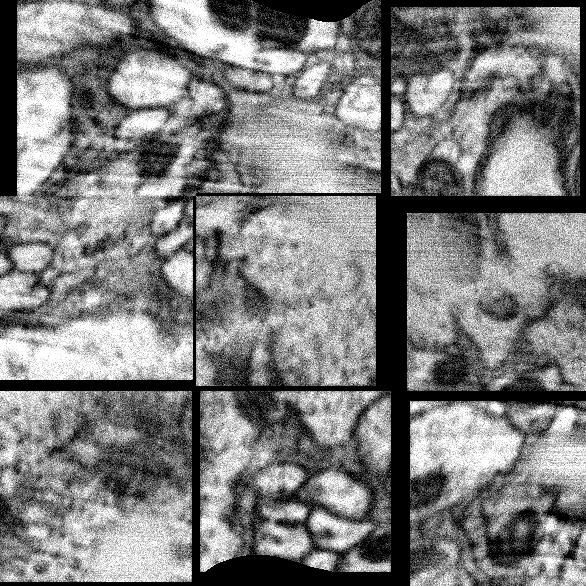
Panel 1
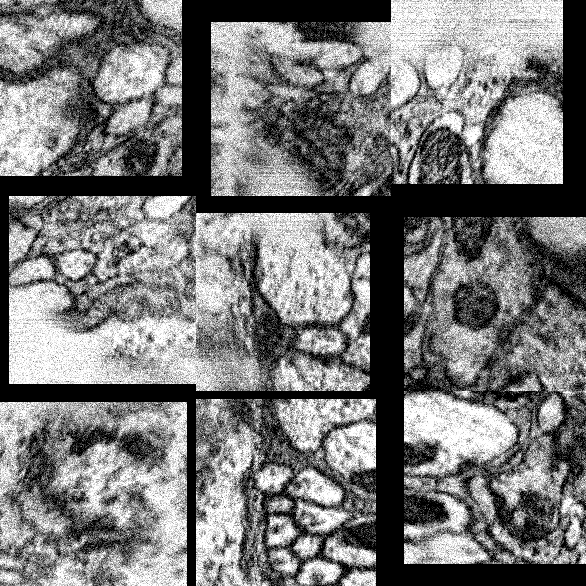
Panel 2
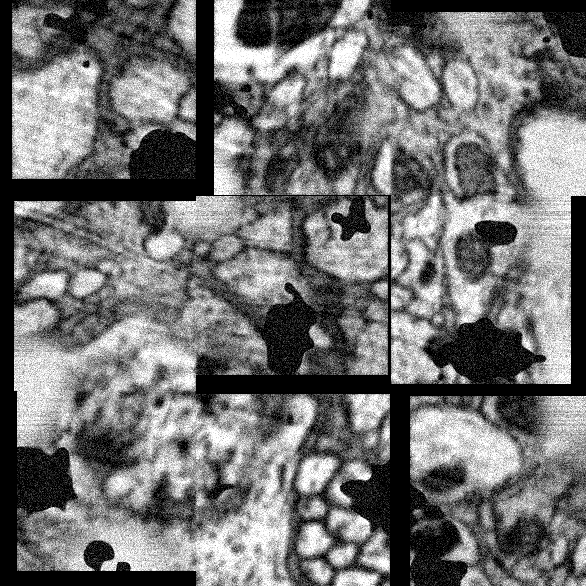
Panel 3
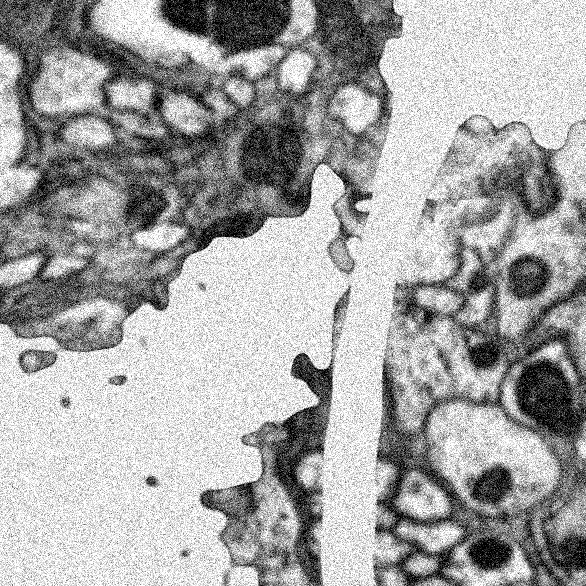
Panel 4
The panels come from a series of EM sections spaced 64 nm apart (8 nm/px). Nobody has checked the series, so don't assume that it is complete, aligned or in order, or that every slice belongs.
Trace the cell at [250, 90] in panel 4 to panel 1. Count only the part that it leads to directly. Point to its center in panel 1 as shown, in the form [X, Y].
[258, 82]

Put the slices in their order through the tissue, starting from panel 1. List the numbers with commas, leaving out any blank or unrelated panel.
1, 2, 3, 4

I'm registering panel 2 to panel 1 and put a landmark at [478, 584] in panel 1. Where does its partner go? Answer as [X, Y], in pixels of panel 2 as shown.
[479, 556]

